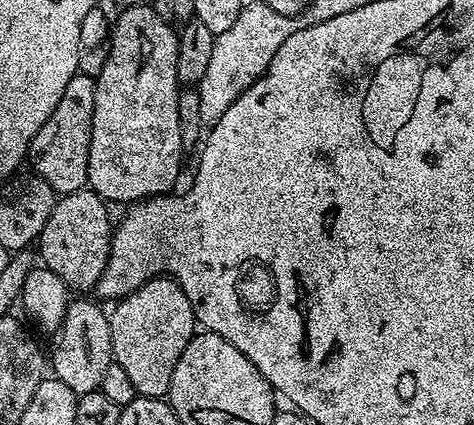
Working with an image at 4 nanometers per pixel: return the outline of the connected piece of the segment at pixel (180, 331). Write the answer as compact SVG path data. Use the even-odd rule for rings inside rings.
M156 277L141 285L133 293L114 304L115 312L110 312L111 321L111 354L113 361L125 369L129 381L133 381L136 396L144 399L162 399L170 392L173 381L173 369L177 369L177 361L181 353L185 353L185 345L197 334L197 320L193 313L193 305L189 305L189 297L180 289L178 283L170 277Z

